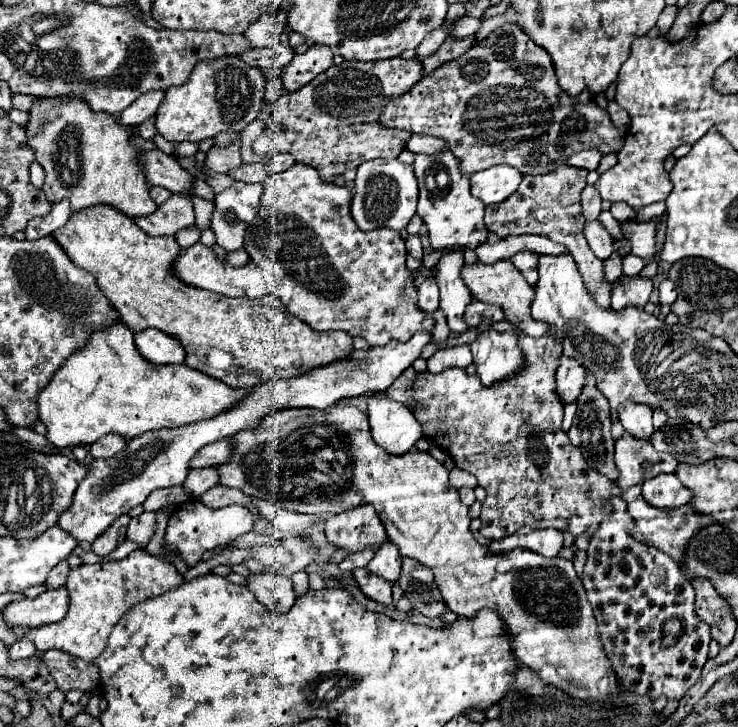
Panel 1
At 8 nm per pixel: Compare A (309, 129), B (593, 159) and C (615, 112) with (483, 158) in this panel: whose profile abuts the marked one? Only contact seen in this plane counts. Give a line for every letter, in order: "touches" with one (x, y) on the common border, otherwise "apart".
A: touches (388, 102)
B: touches (585, 149)
C: touches (612, 121)

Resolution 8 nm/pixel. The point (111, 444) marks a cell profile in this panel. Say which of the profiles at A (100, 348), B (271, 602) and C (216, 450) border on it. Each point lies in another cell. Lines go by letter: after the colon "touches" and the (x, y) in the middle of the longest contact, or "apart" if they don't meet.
A: touches (108, 434)
B: apart
C: apart

